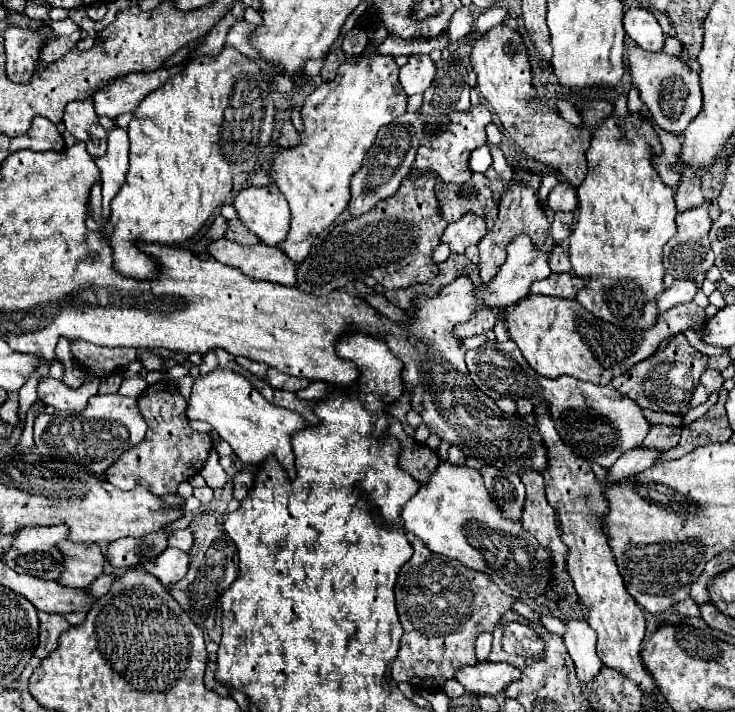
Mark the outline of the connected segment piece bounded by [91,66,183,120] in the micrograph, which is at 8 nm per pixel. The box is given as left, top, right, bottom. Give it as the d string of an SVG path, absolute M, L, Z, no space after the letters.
M183 66L173 68L159 68L147 74L125 74L121 78L115 78L113 82L105 84L97 94L91 96L95 104L97 116L117 118L125 112L135 112L141 98L145 98L149 92L157 90L161 84L169 80L169 76L177 74Z

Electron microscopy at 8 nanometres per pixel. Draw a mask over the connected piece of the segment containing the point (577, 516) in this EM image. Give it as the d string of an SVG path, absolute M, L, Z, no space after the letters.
M553 422L537 424L537 428L545 442L545 448L549 448L549 462L547 468L543 470L547 500L557 512L561 540L569 548L567 572L579 596L583 616L587 624L597 632L597 654L605 666L637 682L641 692L653 694L655 682L647 674L639 658L641 642L645 636L645 618L641 608L637 606L637 602L633 600L633 596L627 592L623 584L607 536L601 530L601 522L599 522L601 516L607 512L607 502L603 498L603 484L597 482L589 462L573 454L573 450L569 450L569 446L563 444Z

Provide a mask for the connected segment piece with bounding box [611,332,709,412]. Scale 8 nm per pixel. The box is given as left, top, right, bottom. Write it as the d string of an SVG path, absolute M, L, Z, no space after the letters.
M679 332L677 336L673 336L669 340L669 344L665 348L657 350L647 360L635 364L631 370L627 370L627 374L613 378L611 384L621 394L635 400L641 408L649 408L655 412L681 412L681 410L685 410L685 406L689 406L693 390L699 382L699 376L707 366L707 360L709 360L709 356L697 352L687 342L685 334Z

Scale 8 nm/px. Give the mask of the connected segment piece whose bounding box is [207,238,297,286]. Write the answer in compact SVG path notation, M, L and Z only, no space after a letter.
M219 238L209 242L207 252L227 266L239 268L245 276L255 280L267 280L283 286L295 286L295 264L279 250L267 244L243 246L237 242L229 242L227 238Z

